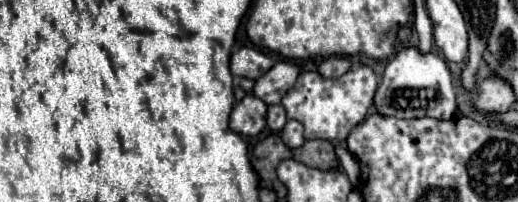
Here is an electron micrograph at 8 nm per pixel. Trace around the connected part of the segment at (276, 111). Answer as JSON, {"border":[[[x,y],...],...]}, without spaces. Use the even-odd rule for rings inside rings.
{"border":[[[269,105],[269,113],[267,113],[267,125],[271,131],[281,131],[283,125],[287,123],[287,115],[283,105]]]}

